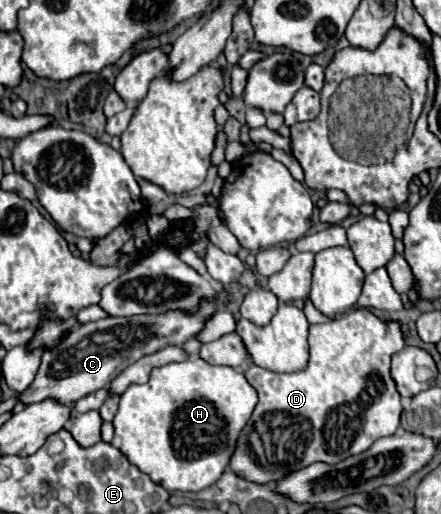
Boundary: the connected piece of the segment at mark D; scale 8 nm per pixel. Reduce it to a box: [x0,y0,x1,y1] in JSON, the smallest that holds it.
[230,308,404,482]

